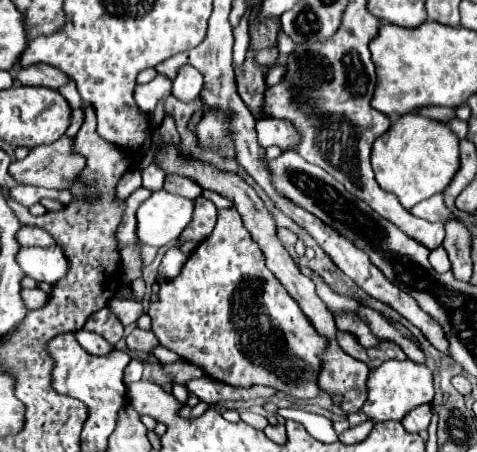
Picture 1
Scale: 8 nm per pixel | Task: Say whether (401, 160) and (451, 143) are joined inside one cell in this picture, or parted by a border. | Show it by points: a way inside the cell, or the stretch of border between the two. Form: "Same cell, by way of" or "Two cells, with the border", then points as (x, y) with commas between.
Same cell, by way of (412, 155), (430, 163)

